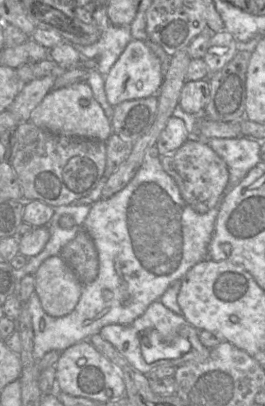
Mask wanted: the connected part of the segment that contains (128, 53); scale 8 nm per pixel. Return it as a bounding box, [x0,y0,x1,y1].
[105,39,163,105]

